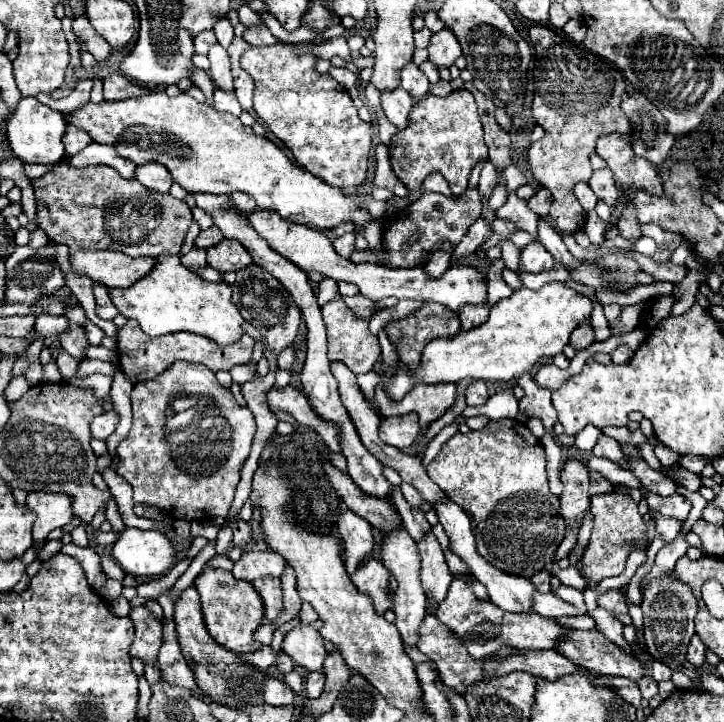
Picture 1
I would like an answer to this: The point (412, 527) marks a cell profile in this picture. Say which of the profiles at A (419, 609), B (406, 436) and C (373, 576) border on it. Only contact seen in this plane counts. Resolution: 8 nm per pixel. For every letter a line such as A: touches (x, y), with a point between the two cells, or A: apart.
A: touches (409, 534)
B: apart
C: apart

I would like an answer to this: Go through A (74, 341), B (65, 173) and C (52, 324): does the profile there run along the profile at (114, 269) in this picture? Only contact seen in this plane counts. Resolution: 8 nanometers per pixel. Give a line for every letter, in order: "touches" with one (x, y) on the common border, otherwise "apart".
A: apart
B: touches (115, 251)
C: apart

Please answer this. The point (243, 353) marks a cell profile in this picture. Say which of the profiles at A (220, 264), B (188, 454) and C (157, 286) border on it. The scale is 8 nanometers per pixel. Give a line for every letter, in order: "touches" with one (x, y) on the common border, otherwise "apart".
A: apart
B: touches (172, 364)
C: touches (184, 331)

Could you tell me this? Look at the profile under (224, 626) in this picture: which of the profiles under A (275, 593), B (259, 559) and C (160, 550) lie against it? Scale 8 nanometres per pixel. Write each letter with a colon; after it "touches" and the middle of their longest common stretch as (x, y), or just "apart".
A: touches (261, 602)
B: touches (240, 579)
C: apart

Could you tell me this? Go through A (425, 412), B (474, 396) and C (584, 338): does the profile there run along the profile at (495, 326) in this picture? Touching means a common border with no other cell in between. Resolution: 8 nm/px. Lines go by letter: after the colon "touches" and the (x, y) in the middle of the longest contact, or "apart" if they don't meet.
A: touches (405, 395)
B: touches (479, 380)
C: touches (576, 328)

